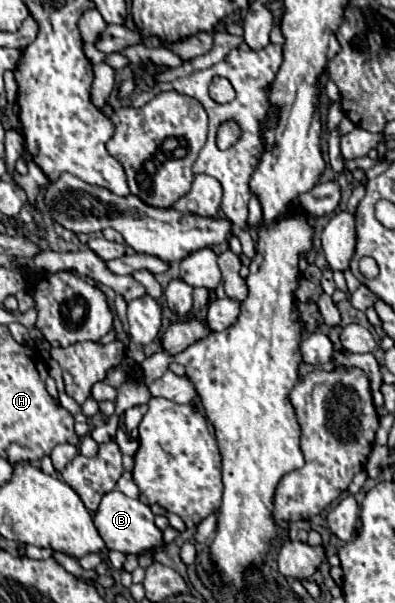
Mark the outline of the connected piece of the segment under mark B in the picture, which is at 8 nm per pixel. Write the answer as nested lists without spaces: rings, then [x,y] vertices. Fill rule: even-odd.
[[[111,491],[101,499],[101,505],[97,513],[93,515],[95,527],[101,533],[107,549],[121,551],[125,555],[143,555],[149,549],[159,549],[163,543],[163,531],[155,525],[155,515],[151,513],[151,507],[141,503],[139,499],[131,499],[123,495],[121,491]]]

